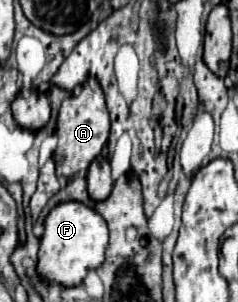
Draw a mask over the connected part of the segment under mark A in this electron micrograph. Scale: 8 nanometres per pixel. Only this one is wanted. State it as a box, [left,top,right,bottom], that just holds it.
[55,76,109,178]

